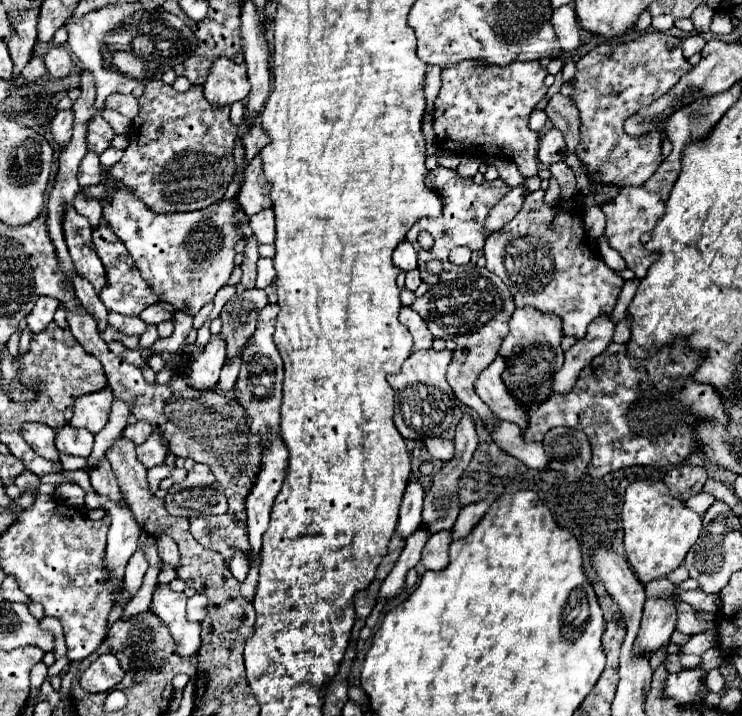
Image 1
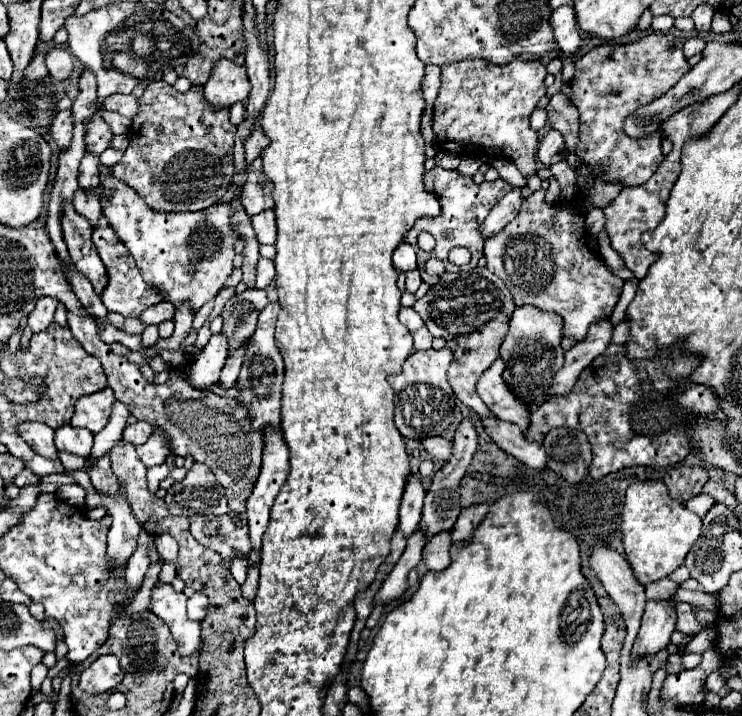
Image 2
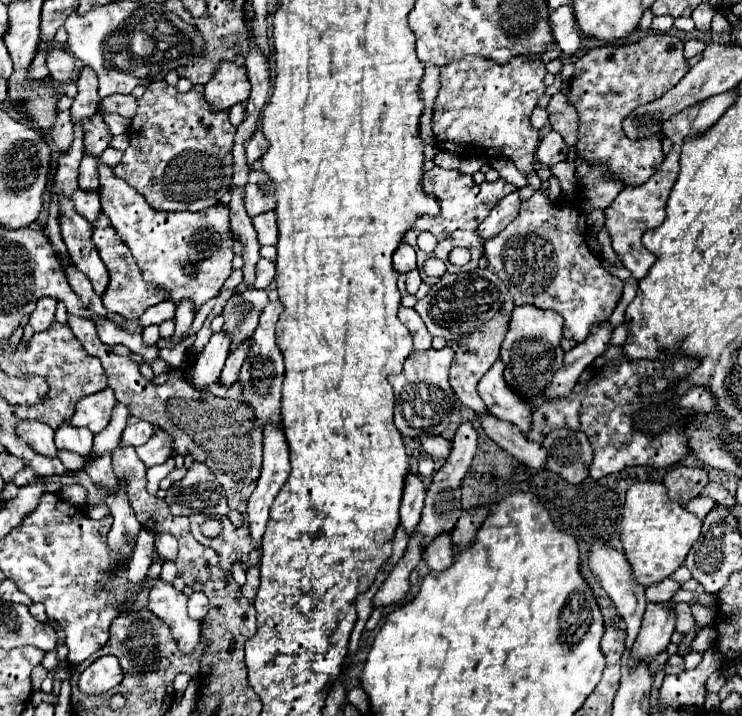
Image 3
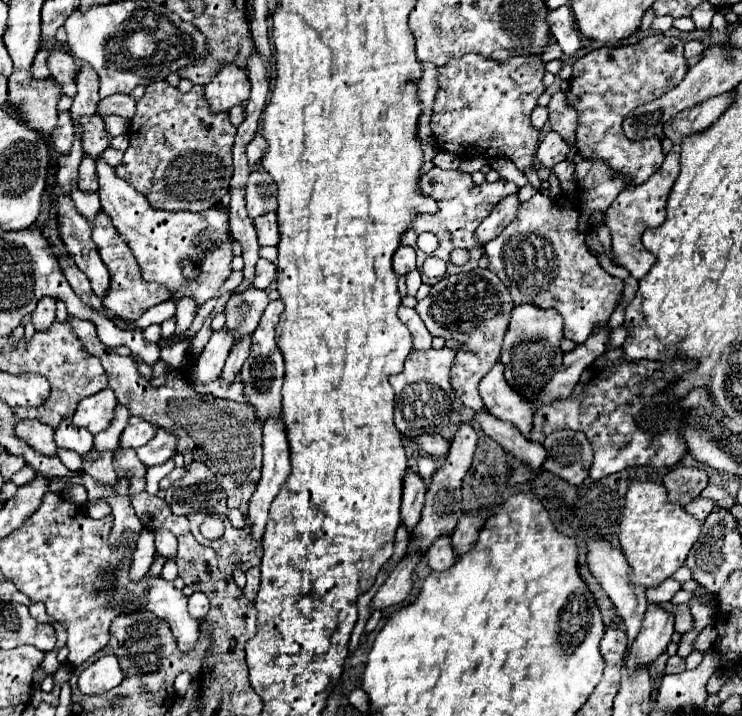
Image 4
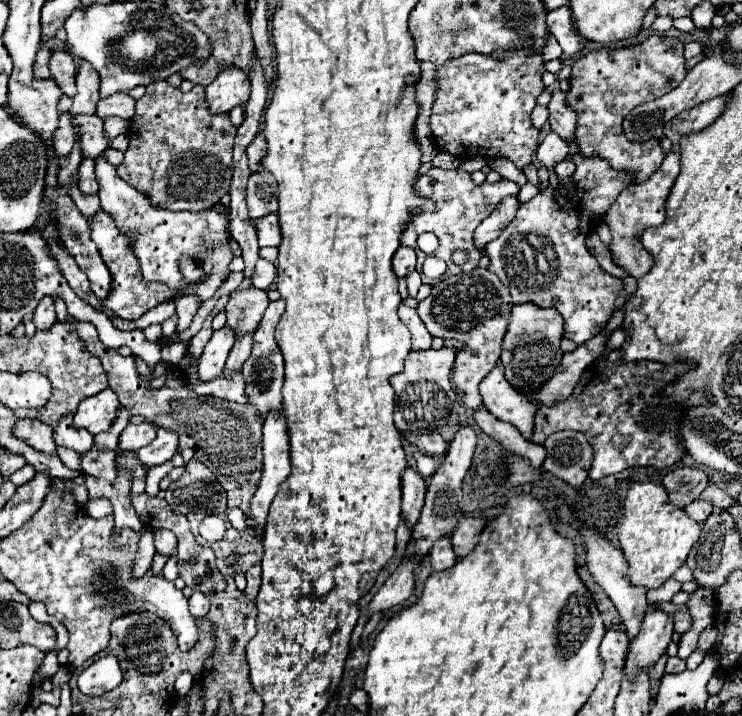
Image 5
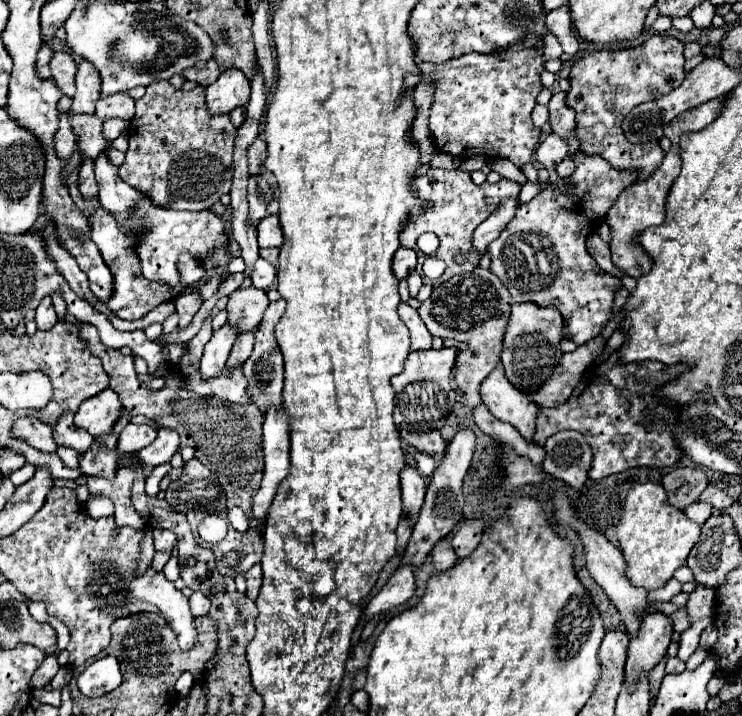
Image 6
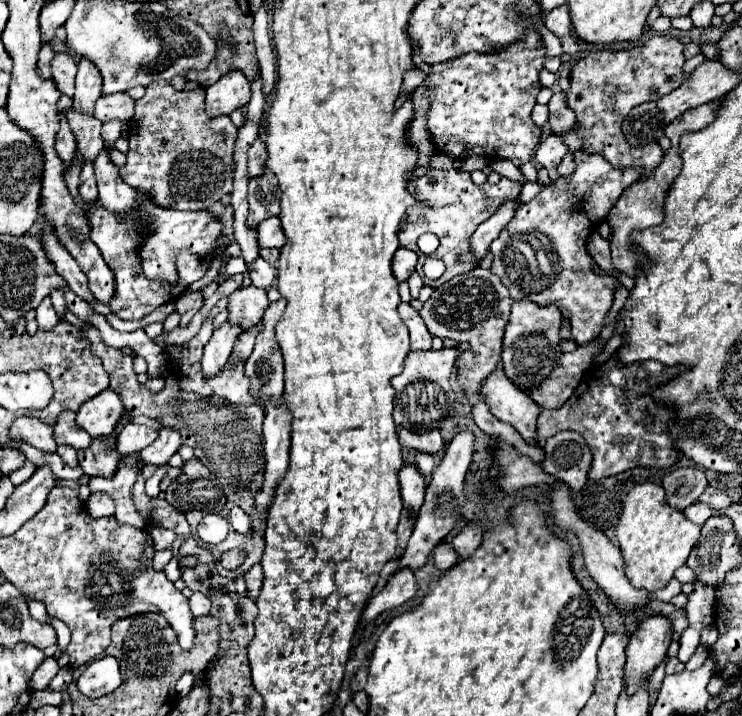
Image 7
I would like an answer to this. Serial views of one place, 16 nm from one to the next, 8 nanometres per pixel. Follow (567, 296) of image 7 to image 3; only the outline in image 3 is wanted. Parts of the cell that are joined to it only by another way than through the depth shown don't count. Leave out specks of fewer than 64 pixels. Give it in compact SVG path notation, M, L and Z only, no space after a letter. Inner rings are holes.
M580 158L576 162L576 174L584 178L584 188L570 200L570 206L564 202L550 204L544 190L534 192L522 202L518 216L500 234L486 240L484 256L488 258L488 270L506 284L516 306L532 304L558 312L564 318L564 336L582 342L592 324L610 318L624 286L588 248L586 216L594 208L606 208L624 184L620 180L606 180L602 166L590 166Z

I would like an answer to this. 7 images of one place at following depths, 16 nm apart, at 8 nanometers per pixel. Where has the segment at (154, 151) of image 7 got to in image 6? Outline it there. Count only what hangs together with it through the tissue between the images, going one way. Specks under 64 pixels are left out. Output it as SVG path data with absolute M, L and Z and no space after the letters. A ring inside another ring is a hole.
M152 82L150 86L146 86L146 94L136 100L136 114L130 120L128 128L130 148L126 152L124 164L118 166L118 176L130 186L134 186L138 192L146 194L154 206L192 212L208 210L224 194L230 192L234 138L236 126L230 122L228 114L208 114L202 86L196 86L190 92L182 92L170 86L170 82Z

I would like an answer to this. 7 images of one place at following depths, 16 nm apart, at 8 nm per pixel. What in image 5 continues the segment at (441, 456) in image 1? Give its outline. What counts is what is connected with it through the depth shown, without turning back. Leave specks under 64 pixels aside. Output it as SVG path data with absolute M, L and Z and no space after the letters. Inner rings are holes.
M422 434L422 436L404 436L404 438L412 444L416 444L420 448L420 452L424 452L428 456L446 456L446 450L450 446L440 434Z

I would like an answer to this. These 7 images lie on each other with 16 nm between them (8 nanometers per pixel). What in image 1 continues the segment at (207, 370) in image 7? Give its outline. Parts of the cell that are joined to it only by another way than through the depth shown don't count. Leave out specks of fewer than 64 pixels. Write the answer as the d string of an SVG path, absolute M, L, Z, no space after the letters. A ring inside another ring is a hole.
M212 336L204 352L190 362L184 372L184 382L194 390L212 390L218 384L220 370L226 358L226 342L222 336Z

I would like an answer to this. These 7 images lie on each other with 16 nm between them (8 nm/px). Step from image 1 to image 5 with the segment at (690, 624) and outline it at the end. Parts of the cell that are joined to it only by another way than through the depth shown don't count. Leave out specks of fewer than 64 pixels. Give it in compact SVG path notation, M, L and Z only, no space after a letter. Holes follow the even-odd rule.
M672 602L658 604L658 608L668 614L672 614L674 620L674 631L683 634L690 628L690 614L686 606L676 606Z

